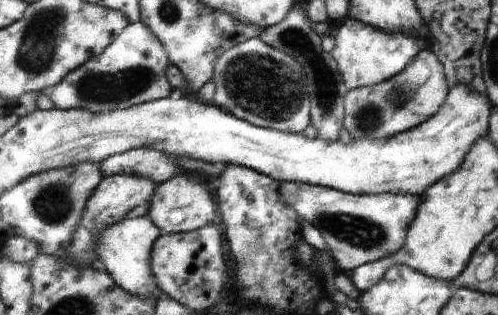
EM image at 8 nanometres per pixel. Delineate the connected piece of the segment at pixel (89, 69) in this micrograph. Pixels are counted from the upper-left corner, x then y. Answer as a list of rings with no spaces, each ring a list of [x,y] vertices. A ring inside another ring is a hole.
[[[139,20],[137,23],[130,23],[103,53],[86,61],[81,67],[75,68],[61,83],[55,85],[50,98],[56,108],[62,110],[86,109],[93,113],[122,110],[145,102],[149,103],[175,94],[173,86],[166,76],[170,64],[166,46],[162,44],[162,41],[159,41],[150,26]]]

